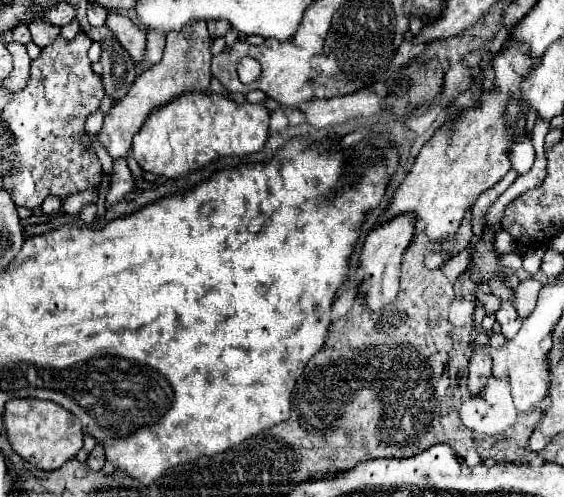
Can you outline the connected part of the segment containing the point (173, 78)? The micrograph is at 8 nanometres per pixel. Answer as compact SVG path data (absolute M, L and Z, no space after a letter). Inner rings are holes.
M193 21L185 25L183 31L167 35L163 59L153 67L149 67L147 71L143 71L131 85L129 93L123 99L119 99L105 115L105 123L99 133L99 139L113 159L127 155L127 151L131 149L133 135L141 129L141 125L147 121L153 109L171 103L185 91L201 91L201 93L209 91L209 85L211 85L209 45L211 45L211 37L207 33L205 21Z

